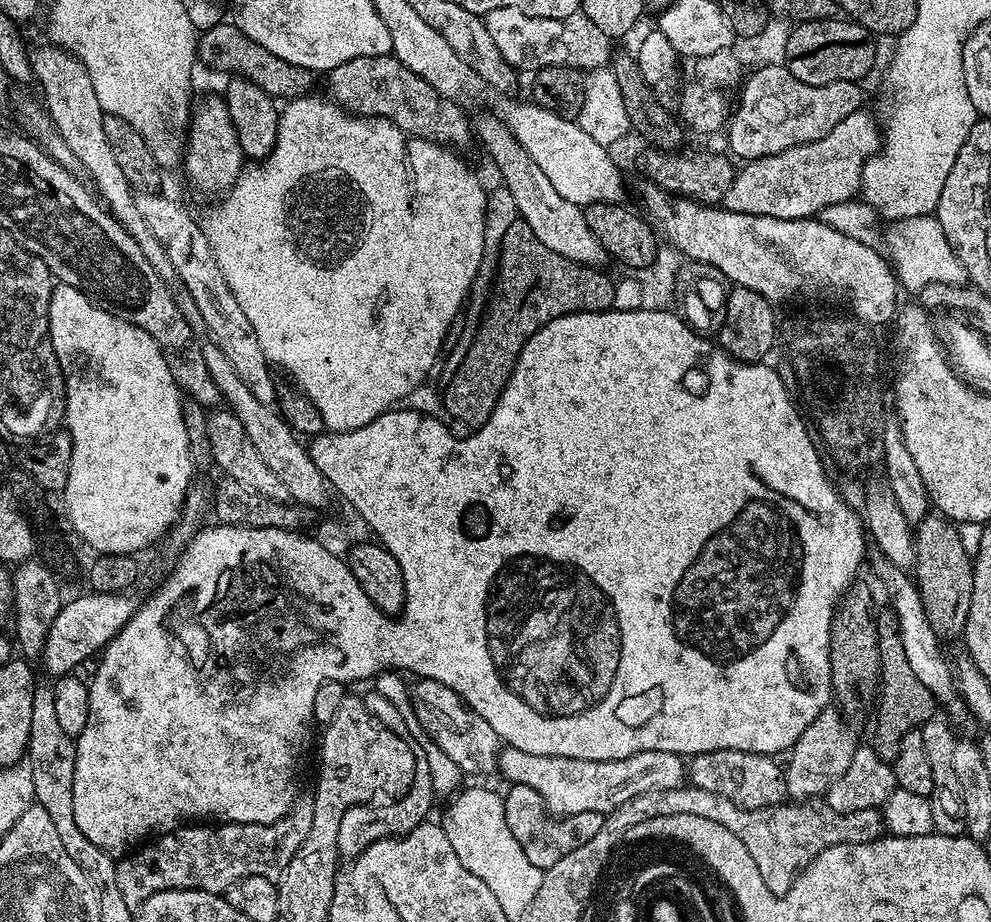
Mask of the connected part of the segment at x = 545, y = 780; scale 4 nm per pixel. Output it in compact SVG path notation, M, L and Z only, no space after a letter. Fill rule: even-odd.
M504 746L500 749L498 772L508 779L509 785L521 784L530 786L530 790L538 790L553 817L571 818L584 816L587 812L607 814L638 794L681 787L686 780L686 760L662 750L646 750L642 754L630 754L630 758L598 760L526 754L526 750Z

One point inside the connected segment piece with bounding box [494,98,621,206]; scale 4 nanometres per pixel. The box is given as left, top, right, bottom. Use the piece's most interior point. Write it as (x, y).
(582, 170)

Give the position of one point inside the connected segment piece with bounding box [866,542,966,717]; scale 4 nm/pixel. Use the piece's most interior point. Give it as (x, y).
(920, 643)

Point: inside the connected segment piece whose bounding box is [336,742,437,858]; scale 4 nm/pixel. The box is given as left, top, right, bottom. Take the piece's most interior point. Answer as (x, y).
(362, 825)

